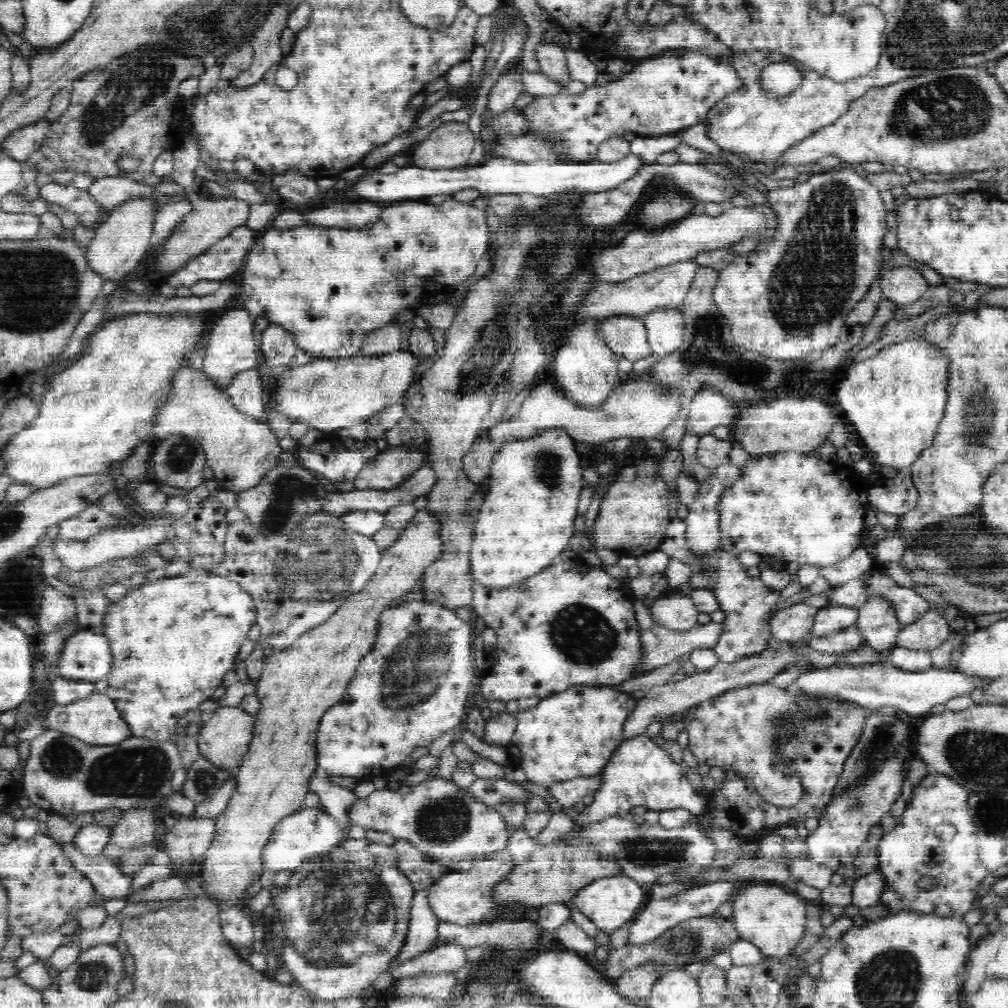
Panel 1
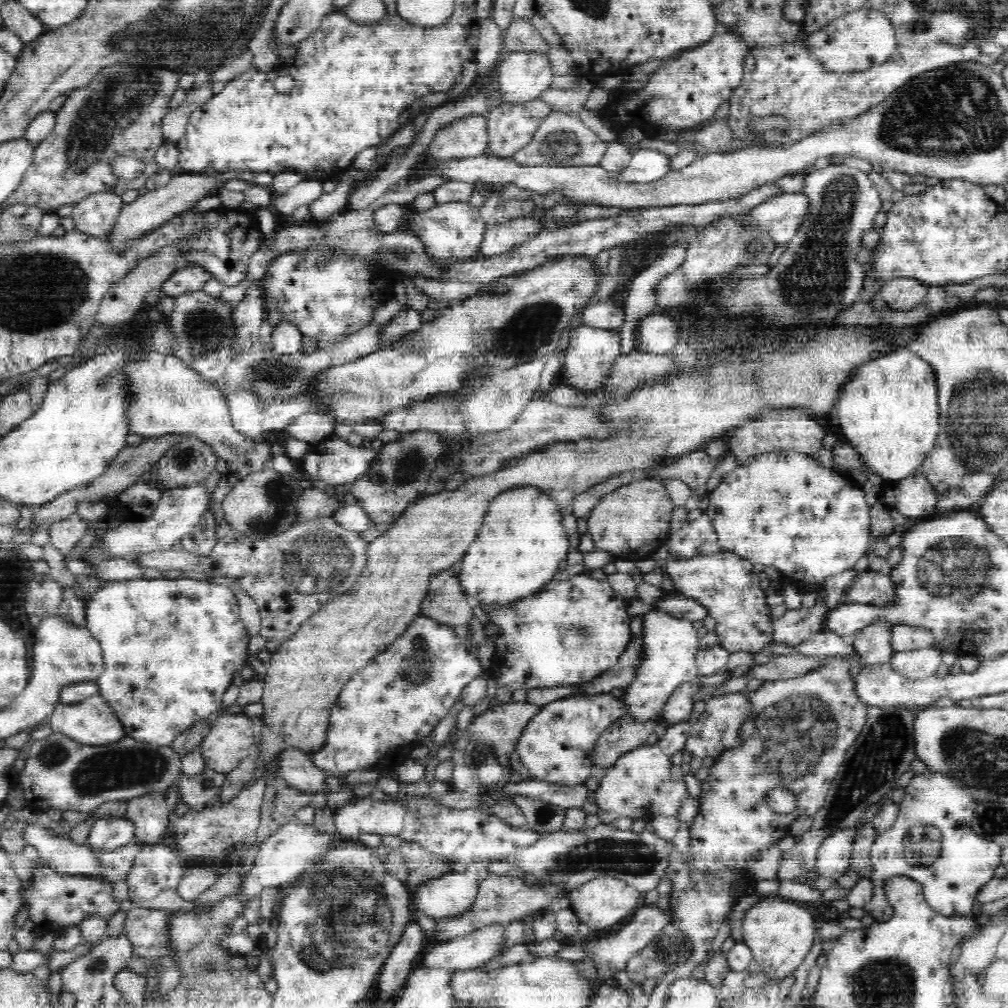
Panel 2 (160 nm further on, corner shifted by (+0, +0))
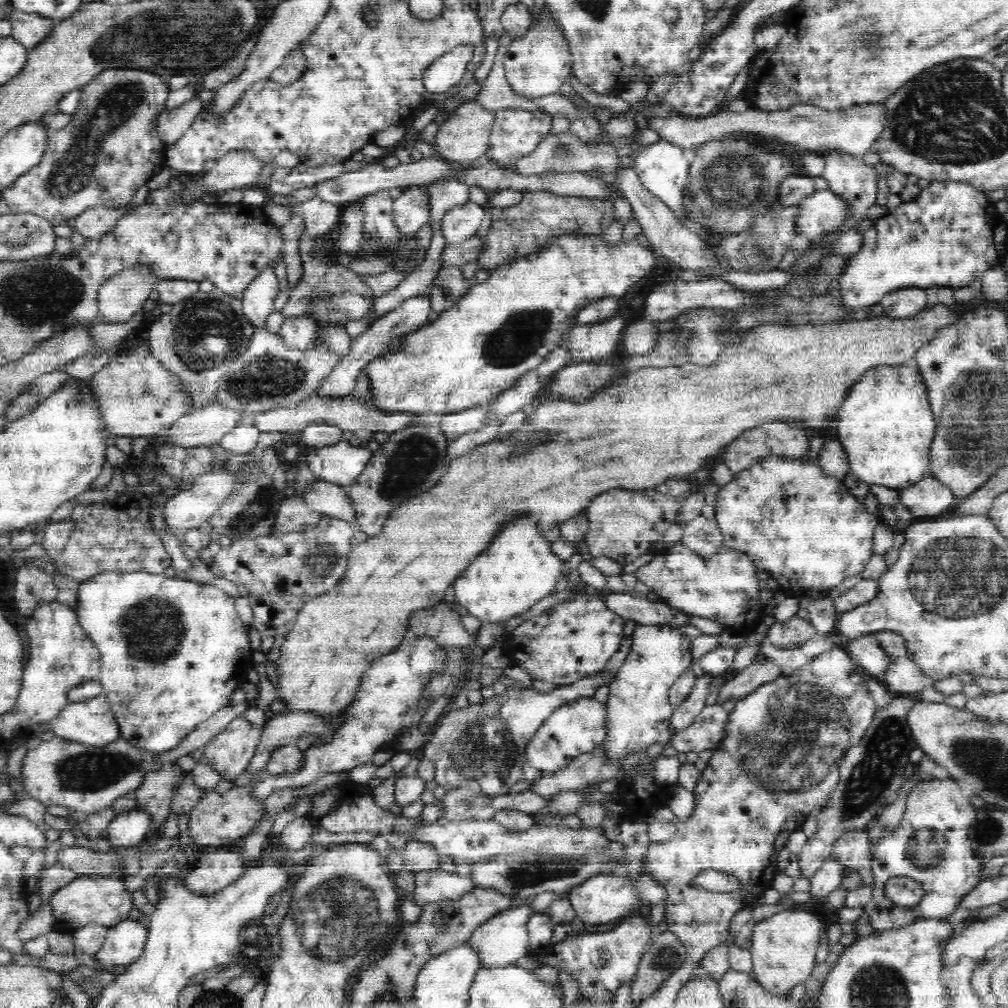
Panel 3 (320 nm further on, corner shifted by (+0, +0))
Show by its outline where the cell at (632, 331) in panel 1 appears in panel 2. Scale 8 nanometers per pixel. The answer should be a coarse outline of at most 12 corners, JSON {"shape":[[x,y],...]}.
{"shape":[[615,299],[592,302],[582,322],[597,329],[620,332],[625,321]]}

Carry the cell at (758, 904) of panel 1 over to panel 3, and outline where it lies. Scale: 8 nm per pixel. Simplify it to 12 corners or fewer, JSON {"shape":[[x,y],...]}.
{"shape":[[806,910],[756,921],[756,981],[776,995],[804,984],[823,931]]}

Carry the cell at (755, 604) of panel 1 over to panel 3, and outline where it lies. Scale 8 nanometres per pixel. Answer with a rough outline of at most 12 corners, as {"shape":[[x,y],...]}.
{"shape":[[678,542],[635,573],[659,600],[726,628],[760,614],[751,558]]}

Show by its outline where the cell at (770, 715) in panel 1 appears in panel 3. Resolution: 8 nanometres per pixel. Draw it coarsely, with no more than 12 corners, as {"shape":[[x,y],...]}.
{"shape":[[722,703],[706,705],[696,722],[676,733],[678,752],[720,748],[731,712]]}

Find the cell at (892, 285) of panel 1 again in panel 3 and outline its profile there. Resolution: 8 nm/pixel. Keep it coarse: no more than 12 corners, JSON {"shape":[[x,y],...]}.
{"shape":[[906,286],[879,300],[884,316],[904,318],[926,307],[924,288]]}

